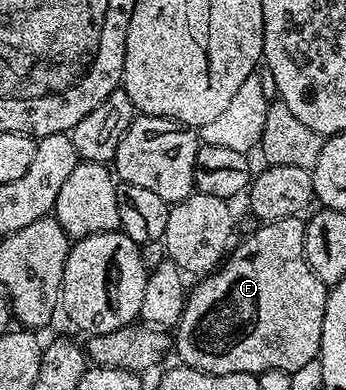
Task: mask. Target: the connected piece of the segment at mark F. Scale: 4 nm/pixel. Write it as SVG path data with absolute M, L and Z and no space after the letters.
M300 217L284 218L274 222L266 222L256 227L254 234L249 234L241 243L238 241L232 247L231 253L222 261L220 267L211 274L206 274L200 279L197 287L188 291L185 299L185 307L181 313L181 319L175 327L175 354L184 365L202 370L208 374L262 374L268 370L288 370L298 372L304 366L309 366L318 361L321 353L321 337L323 336L323 316L327 312L327 300L330 287L326 286L311 268L305 259L305 222Z

